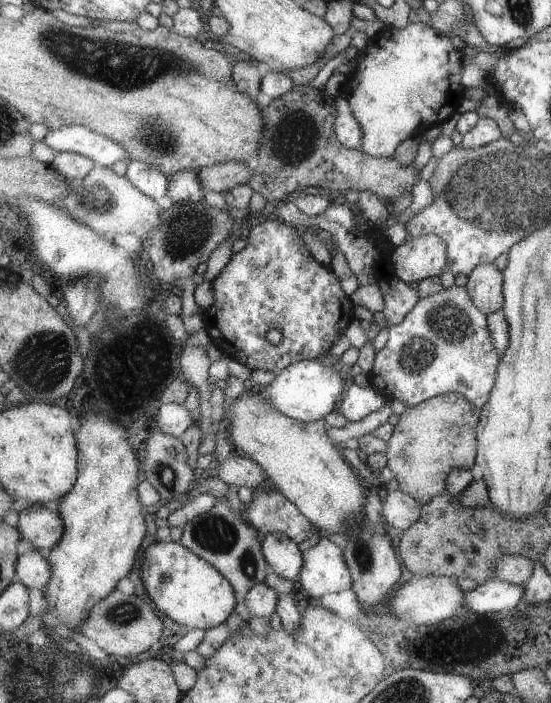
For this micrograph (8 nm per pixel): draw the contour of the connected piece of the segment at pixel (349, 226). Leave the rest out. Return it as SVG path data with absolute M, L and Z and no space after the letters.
M293 199L281 201L275 210L276 218L284 220L287 225L291 225L298 230L319 232L326 237L331 237L337 244L337 248L347 258L351 270L357 275L360 285L375 285L382 290L383 300L385 300L385 310L382 315L386 318L388 327L402 323L409 312L419 304L419 292L413 291L413 286L401 280L396 275L391 258L381 254L369 242L368 230L359 228L357 218L349 206L331 205L323 214L313 216L305 214L294 202Z

